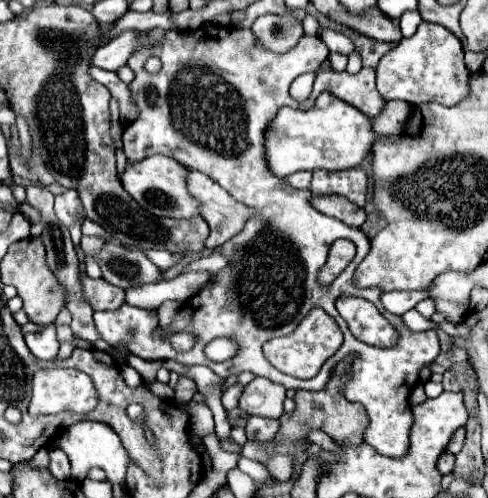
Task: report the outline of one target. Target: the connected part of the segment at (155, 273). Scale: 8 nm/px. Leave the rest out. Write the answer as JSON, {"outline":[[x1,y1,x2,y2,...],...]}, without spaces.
{"outline":[[105,244,99,260,103,278,123,290,163,280,163,272,143,252,127,250,121,244]]}

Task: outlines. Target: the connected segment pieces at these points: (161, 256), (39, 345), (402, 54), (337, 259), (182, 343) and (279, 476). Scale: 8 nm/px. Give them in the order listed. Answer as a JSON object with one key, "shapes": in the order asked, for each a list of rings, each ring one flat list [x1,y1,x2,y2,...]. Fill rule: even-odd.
{"shapes":[[[143,250,143,252,145,252,151,260,155,260,155,264,157,264,159,268,163,268,163,272,183,260,183,254,171,254,171,252,163,252,163,250,149,250,149,252]],[[47,326,43,332,25,334,25,342,37,358,55,360,57,350,59,350,59,342,57,342,57,336,55,336,55,326]],[[421,22,411,38,403,38,377,64,377,90,385,100,405,100,413,106,423,102,457,104,469,92,469,76,463,62,461,40,441,24]],[[335,240,331,244,327,262,317,274,317,282,321,286,331,286,331,282,345,270,345,266,353,260,355,256,355,244,351,240]],[[175,332,175,334,171,334,169,340,171,340,171,346,173,346,177,352,187,352,187,350,191,350,193,344,195,344,195,336,189,334,189,332]],[[275,454,267,460,267,468,271,476,279,482,287,482,293,474,293,456,289,454]]]}

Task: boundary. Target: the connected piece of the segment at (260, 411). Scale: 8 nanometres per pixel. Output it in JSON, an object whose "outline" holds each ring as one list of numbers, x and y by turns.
{"outline":[[255,378,247,384,239,400,239,408,243,408,249,416,279,418,283,414,283,400,285,386,275,384,267,378]]}

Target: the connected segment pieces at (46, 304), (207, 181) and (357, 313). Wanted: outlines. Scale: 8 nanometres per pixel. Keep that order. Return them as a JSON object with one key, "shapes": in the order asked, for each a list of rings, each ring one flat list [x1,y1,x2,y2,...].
{"shapes":[[[31,236,11,244,11,248,1,260,1,280,17,288,17,294,23,300,23,310,35,324,53,324,61,308,65,308,65,288,59,284,59,280,47,266,45,246,39,236]],[[189,170,187,186,189,192,201,202,201,214,211,228,207,248,221,246,237,236,245,222,257,214,253,208,247,208,245,204,231,198,215,180,197,170]],[[341,296,337,300,337,310,347,322,349,330,365,344,389,348,399,340,399,332,383,318,383,314,363,298]]]}

